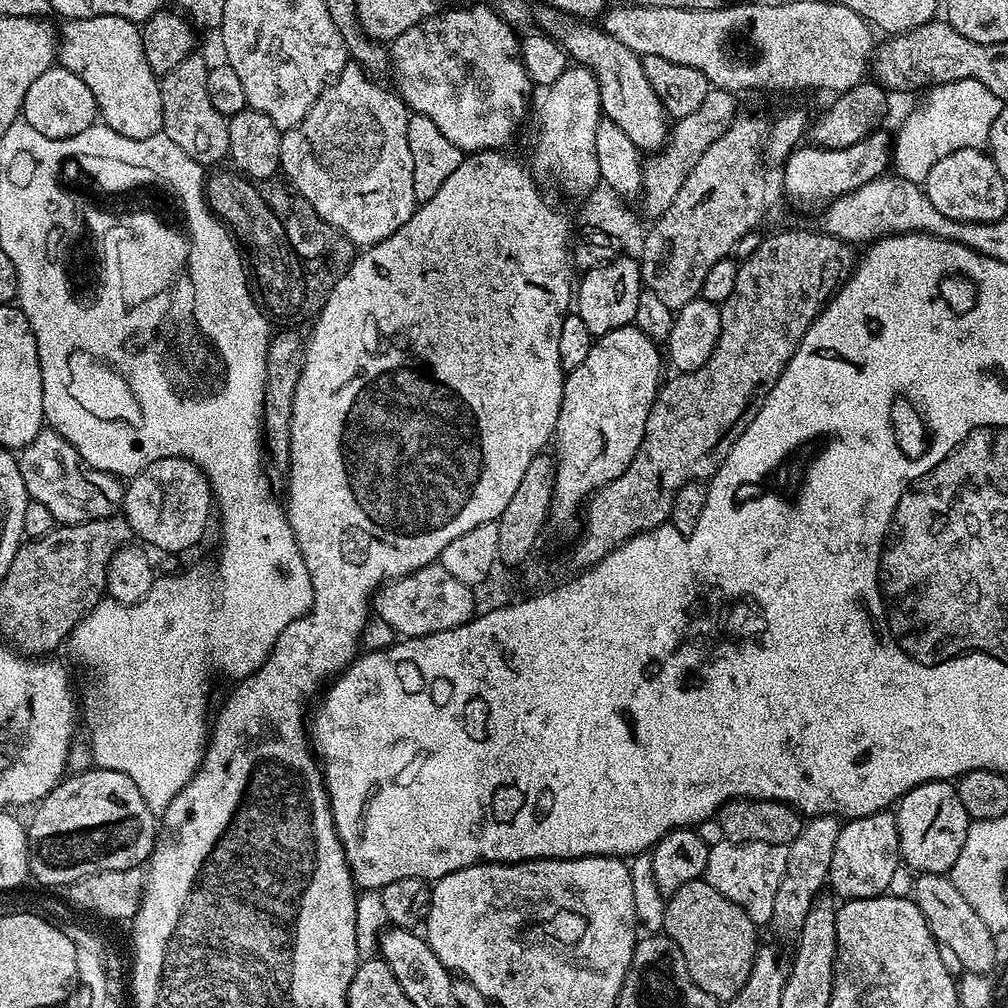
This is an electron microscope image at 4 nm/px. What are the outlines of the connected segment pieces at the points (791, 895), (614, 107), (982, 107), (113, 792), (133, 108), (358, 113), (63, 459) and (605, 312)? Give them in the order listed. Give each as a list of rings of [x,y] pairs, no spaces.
[[[813,816],[805,823],[798,838],[794,838],[794,842],[788,845],[786,874],[782,874],[782,882],[778,885],[770,925],[771,931],[776,931],[782,939],[791,941],[800,935],[802,922],[806,922],[806,914],[810,914],[810,906],[828,884],[830,858],[834,858],[834,842],[838,842],[841,827],[837,817]]]
[[[541,6],[537,12],[535,9],[534,20],[535,16],[540,23],[537,25],[568,53],[569,61],[589,68],[596,75],[601,113],[614,122],[614,126],[620,127],[641,153],[651,154],[663,148],[670,131],[670,117],[664,111],[664,104],[654,86],[650,86],[650,80],[646,78],[643,59],[630,50],[630,46],[622,46],[622,42],[604,31],[603,27],[594,28],[590,25],[593,23],[580,21],[557,8]]]
[[[955,80],[949,84],[938,84],[927,89],[928,100],[924,100],[904,120],[904,125],[894,132],[894,147],[891,159],[894,161],[895,175],[906,178],[910,182],[923,185],[930,174],[934,162],[942,162],[946,154],[963,148],[987,149],[990,138],[990,126],[994,126],[994,118],[998,118],[1002,102],[994,94],[982,86],[977,80]]]
[[[89,766],[83,772],[68,774],[61,779],[47,796],[35,805],[32,821],[27,821],[28,870],[31,879],[40,884],[73,884],[86,874],[102,870],[126,870],[139,868],[152,854],[158,839],[158,816],[146,806],[146,798],[138,794],[138,786],[118,774],[118,770],[106,770]]]
[[[95,16],[85,20],[64,20],[58,28],[58,64],[70,70],[70,74],[78,74],[82,82],[86,82],[90,94],[94,94],[96,111],[99,119],[110,130],[118,130],[122,138],[150,138],[163,133],[162,94],[160,80],[146,63],[146,53],[142,50],[140,37],[141,25],[135,20],[118,18],[117,16]]]
[[[349,62],[321,92],[306,118],[280,137],[280,169],[290,178],[300,196],[306,198],[308,205],[353,246],[371,246],[390,238],[394,230],[410,222],[417,210],[414,158],[410,158],[410,142],[406,142],[409,115],[408,105],[395,91],[387,92],[359,64]]]
[[[45,427],[34,438],[34,442],[19,449],[18,459],[22,470],[22,482],[26,482],[29,497],[42,502],[42,506],[46,506],[50,514],[54,514],[57,525],[81,524],[98,518],[115,516],[121,511],[125,490],[121,477],[111,476],[108,472],[90,467],[80,457],[78,450],[74,450],[74,446],[70,446],[70,442],[66,442],[66,438],[62,438],[62,434],[58,434],[53,428]]]
[[[623,254],[617,255],[606,263],[600,264],[596,268],[591,268],[588,272],[579,277],[578,287],[574,292],[574,312],[586,322],[586,330],[592,332],[593,337],[599,338],[604,336],[610,330],[629,327],[634,321],[634,310],[638,310],[638,298],[642,291],[642,281],[640,278],[639,259]]]

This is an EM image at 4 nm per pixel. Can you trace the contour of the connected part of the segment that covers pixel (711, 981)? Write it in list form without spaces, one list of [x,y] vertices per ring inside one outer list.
[[[703,878],[686,882],[686,886],[667,897],[662,932],[679,948],[682,958],[686,958],[690,978],[702,986],[706,994],[727,1002],[735,998],[742,986],[746,986],[746,978],[750,978],[756,957],[758,926],[742,906],[730,902],[730,898],[722,898],[722,894],[718,894],[718,890]]]

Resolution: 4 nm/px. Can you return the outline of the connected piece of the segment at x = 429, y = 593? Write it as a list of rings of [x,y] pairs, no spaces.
[[[437,562],[422,566],[408,576],[387,581],[372,597],[370,608],[375,619],[394,626],[397,637],[429,636],[442,630],[454,630],[477,615],[476,596],[472,592],[475,591],[469,585],[458,582],[454,574],[447,572],[446,566]]]

